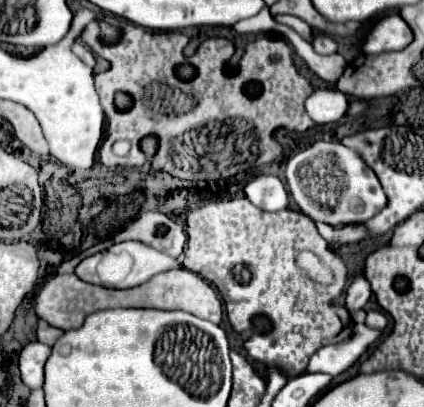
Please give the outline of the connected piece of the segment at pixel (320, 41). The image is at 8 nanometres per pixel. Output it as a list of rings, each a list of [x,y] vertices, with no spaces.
[[[315,33],[315,37],[313,37],[313,49],[319,55],[333,55],[333,53],[337,53],[337,43],[329,35]]]

